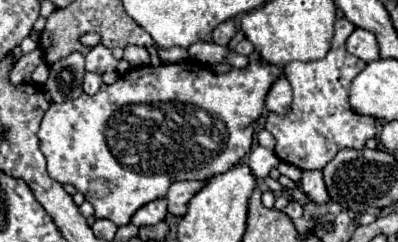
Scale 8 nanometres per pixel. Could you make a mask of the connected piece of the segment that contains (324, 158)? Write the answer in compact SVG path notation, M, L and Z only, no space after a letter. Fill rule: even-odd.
M338 18L334 24L334 38L330 52L316 62L290 62L284 66L284 74L294 90L292 108L286 114L268 112L264 128L276 138L276 156L300 170L322 170L338 150L356 148L362 150L366 140L376 134L376 120L370 116L356 116L350 110L348 94L356 74L364 70L364 62L346 50L348 36L356 26Z

